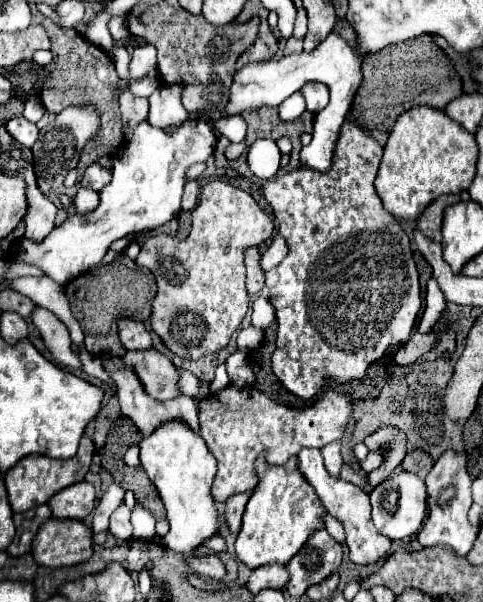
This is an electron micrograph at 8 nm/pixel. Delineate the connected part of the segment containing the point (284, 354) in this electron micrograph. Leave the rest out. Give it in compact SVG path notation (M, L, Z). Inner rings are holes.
M344 122L334 164L328 174L296 168L286 176L270 178L262 186L264 198L278 220L278 232L290 246L288 256L266 272L270 304L276 310L278 322L272 370L286 390L304 400L314 398L328 386L334 388L352 380L362 380L366 368L380 360L390 346L402 344L412 336L414 320L422 304L418 270L406 232L400 228L398 220L384 210L376 194L374 178L380 158L382 146L354 122Z

